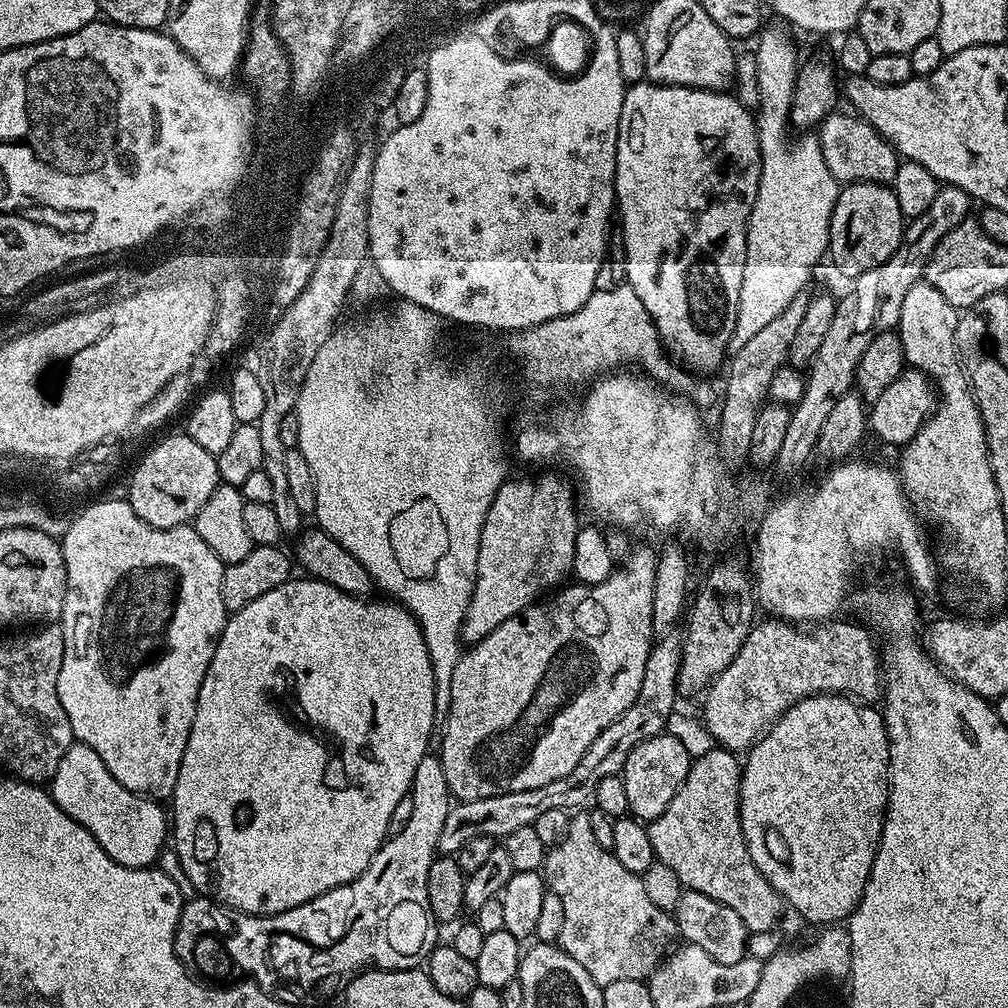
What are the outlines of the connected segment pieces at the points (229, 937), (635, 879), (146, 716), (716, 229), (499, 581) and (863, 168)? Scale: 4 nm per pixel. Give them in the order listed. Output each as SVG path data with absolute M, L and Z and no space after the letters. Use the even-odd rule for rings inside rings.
M429 754L422 758L422 762L418 762L418 770L414 770L410 795L414 807L410 813L410 822L406 822L406 826L402 826L402 834L394 834L385 839L383 846L374 854L374 858L370 858L370 866L366 866L366 870L362 870L362 874L351 880L349 884L338 886L302 906L294 906L290 910L279 912L273 916L250 916L247 912L229 911L229 909L217 904L216 901L209 900L207 896L197 895L195 898L189 899L180 912L180 924L176 927L176 937L174 938L174 946L180 961L189 969L196 968L197 973L195 972L195 975L197 977L207 978L212 982L219 981L216 980L219 976L236 976L239 972L245 972L248 975L245 977L251 978L262 991L268 993L274 999L280 1000L285 1006L320 1004L323 1000L328 1000L335 994L336 987L338 987L338 992L341 985L351 980L353 976L371 968L376 970L412 970L423 965L438 943L438 937L436 937L438 922L432 916L430 910L430 898L426 894L426 874L430 874L430 866L438 855L438 838L442 834L446 814L450 814L454 803L452 791L446 786L446 774L442 771L442 762L439 755Z
M590 818L569 819L568 827L572 829L572 920L568 920L568 924L562 922L559 947L570 954L570 958L574 958L574 962L578 962L578 966L582 966L582 970L586 970L586 974L590 974L598 985L627 980L647 981L669 951L672 935L677 935L675 919L650 902L643 879L626 870L612 851L600 846L596 848L596 856L588 856L588 852L584 852L584 848L592 848L594 834L590 830ZM584 892L596 892L596 904L588 904L588 896L584 896Z
M111 498L82 509L76 520L74 516L67 534L62 537L62 547L68 589L59 619L64 629L64 653L62 670L58 670L58 698L62 702L62 710L66 710L66 718L70 718L73 737L79 743L90 746L90 750L102 758L106 770L110 770L110 774L114 774L126 790L137 792L139 796L151 796L157 802L167 801L178 782L178 770L182 770L182 754L186 754L186 742L190 738L198 706L198 690L202 690L202 678L206 678L206 670L210 670L210 658L214 658L216 643L220 641L224 629L226 613L222 602L222 574L225 564L218 554L214 554L214 550L210 550L210 546L206 546L206 542L202 542L195 527L179 524L173 528L155 528L142 522L127 500Z
M641 82L631 85L624 93L622 118L618 122L618 146L616 147L616 204L618 220L624 223L624 265L626 266L626 283L642 298L642 306L650 314L660 336L661 343L673 361L687 366L696 374L712 374L716 367L723 365L736 331L736 315L742 290L742 270L746 270L746 234L750 210L758 194L760 181L760 147L756 133L755 115L740 100L728 96L727 91L707 92L704 88L683 88L673 84L654 84Z
M552 470L541 471L544 472L541 476L524 476L521 480L505 479L498 494L494 494L494 502L490 502L490 510L486 510L486 522L478 542L476 585L460 631L460 639L465 645L482 642L482 638L498 630L502 622L514 618L523 608L537 603L541 597L559 589L569 579L574 562L576 533L582 527L581 521L576 521L578 496L572 493L572 484L566 477L548 471Z
M833 110L823 122L818 125L818 139L822 146L822 158L826 158L826 167L830 174L846 184L886 184L891 185L894 174L898 174L901 157L895 148L859 115L847 116L841 110Z

